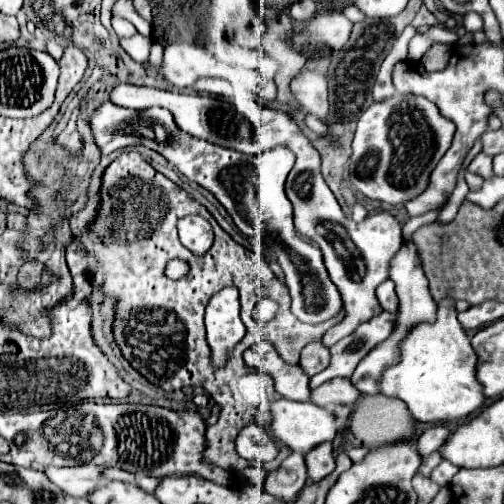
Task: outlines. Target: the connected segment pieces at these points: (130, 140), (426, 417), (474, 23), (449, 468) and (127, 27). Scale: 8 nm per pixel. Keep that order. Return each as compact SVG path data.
M102 102L100 106L96 106L94 114L88 120L88 126L102 156L138 144L152 148L158 154L166 156L166 160L174 164L186 178L210 190L228 210L240 232L244 232L246 236L252 236L252 232L260 232L260 240L266 246L274 248L278 264L286 274L286 286L292 296L292 314L298 320L306 324L320 324L340 312L340 292L328 278L322 262L322 252L304 242L296 234L292 224L292 204L284 192L286 176L292 170L296 158L290 148L276 146L258 156L242 154L176 130L172 114L168 114L168 110L164 108L128 110L112 102Z
M440 298L436 302L436 322L412 326L400 342L398 364L386 366L378 380L380 392L390 398L400 398L418 422L440 424L458 420L484 404L482 386L476 380L476 352L456 318L458 312L454 304L454 298Z
M474 12L464 15L462 25L467 32L483 31L484 28L481 16Z
M442 460L442 462L438 464L438 468L434 468L434 472L432 472L432 480L434 480L438 486L448 486L450 480L452 480L452 476L454 476L458 470L460 470L458 466L450 464L448 460Z
M113 16L111 19L111 24L115 33L120 38L127 38L133 36L135 27L126 19L123 19L118 16Z

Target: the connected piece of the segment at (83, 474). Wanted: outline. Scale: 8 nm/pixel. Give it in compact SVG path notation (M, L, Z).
M84 464L84 466L74 466L74 468L56 468L48 466L44 474L52 484L56 484L60 490L64 490L68 496L82 498L88 492L92 492L96 486L100 486L100 466Z

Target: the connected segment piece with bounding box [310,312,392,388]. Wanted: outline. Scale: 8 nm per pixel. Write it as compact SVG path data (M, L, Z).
M380 312L360 324L352 334L330 348L330 364L326 370L310 378L310 388L316 388L332 378L350 378L358 362L392 332L392 312Z

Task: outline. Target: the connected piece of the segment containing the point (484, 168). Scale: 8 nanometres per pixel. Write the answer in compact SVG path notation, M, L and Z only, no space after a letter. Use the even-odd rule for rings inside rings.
M478 154L474 160L472 160L472 164L468 166L468 170L472 172L472 174L478 174L478 176L482 176L482 178L494 178L494 172L492 172L492 164L488 162L488 156L486 154Z

